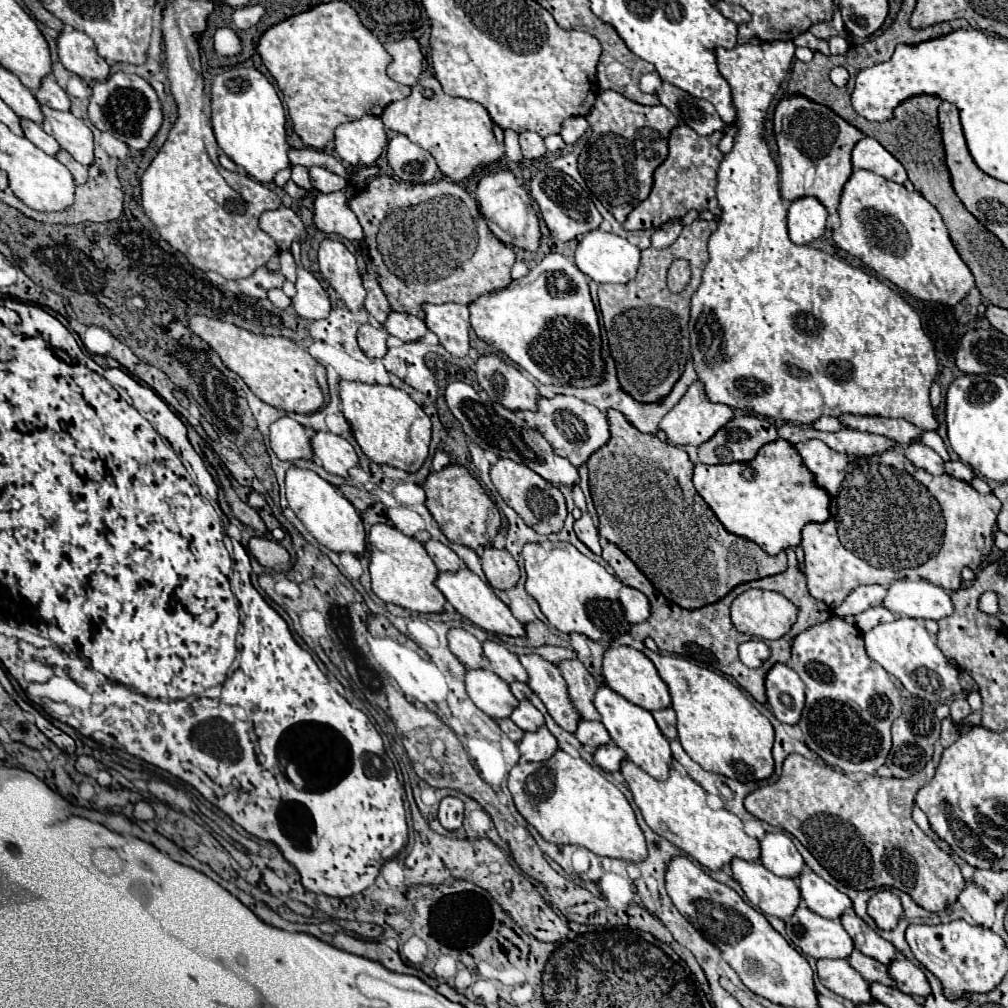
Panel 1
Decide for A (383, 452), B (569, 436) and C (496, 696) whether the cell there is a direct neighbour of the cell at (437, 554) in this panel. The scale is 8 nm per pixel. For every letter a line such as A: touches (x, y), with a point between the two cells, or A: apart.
A: apart
B: apart
C: apart

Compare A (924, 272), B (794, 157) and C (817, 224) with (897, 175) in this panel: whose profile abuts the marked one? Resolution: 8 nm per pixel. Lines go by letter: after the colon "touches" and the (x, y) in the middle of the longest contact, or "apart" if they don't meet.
A: touches (880, 175)
B: touches (852, 150)
C: apart

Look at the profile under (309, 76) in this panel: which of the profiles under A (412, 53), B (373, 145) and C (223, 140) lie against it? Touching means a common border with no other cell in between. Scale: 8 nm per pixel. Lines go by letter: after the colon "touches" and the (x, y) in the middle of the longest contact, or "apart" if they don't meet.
A: touches (389, 64)
B: touches (351, 121)
C: touches (284, 107)

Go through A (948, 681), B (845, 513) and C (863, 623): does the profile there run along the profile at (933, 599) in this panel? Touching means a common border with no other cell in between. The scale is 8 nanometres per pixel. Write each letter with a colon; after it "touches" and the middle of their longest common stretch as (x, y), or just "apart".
A: touches (910, 616)
B: touches (921, 578)
C: touches (890, 610)

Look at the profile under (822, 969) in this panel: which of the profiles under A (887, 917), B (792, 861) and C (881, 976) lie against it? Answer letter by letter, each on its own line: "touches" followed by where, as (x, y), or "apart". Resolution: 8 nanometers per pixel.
A: apart
B: apart
C: touches (857, 971)

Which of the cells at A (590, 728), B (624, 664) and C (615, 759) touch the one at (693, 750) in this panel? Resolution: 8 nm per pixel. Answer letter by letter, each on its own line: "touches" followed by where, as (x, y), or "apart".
A: apart
B: touches (658, 675)
C: apart

